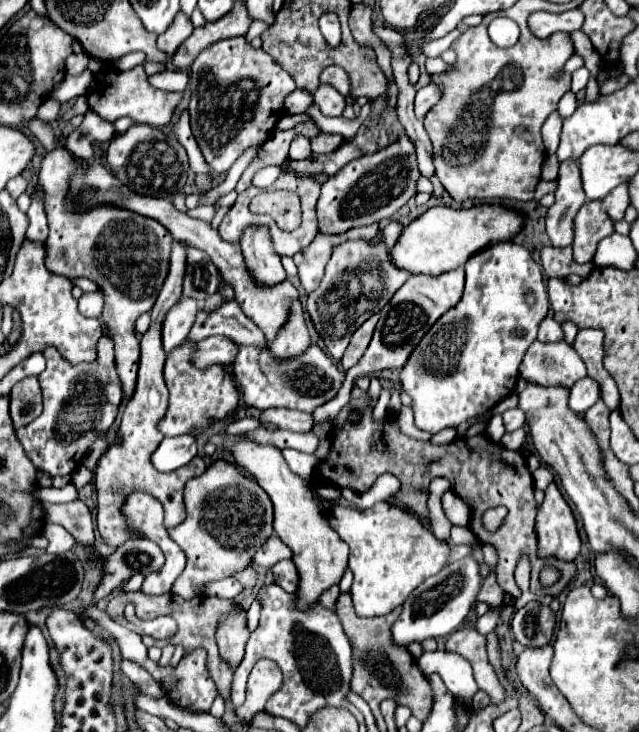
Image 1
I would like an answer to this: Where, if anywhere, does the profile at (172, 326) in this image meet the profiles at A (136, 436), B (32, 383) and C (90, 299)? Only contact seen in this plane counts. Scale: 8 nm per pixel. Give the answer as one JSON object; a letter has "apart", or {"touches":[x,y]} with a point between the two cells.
{"A":{"touches":[161,326]},"B":"apart","C":"apart"}

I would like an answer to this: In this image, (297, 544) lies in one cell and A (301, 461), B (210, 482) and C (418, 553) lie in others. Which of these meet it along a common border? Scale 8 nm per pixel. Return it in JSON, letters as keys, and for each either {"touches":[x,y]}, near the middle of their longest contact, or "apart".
{"A":{"touches":[292,470]},"B":{"touches":[267,496]},"C":{"touches":[339,536]}}

